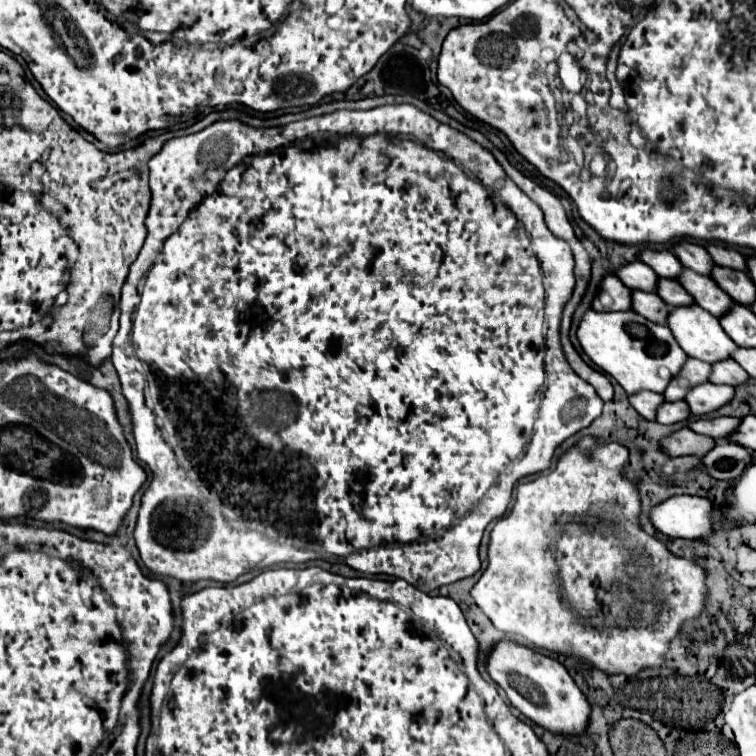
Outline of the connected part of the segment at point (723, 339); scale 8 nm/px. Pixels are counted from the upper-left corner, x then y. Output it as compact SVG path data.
M675 307L667 319L669 329L673 331L679 347L689 355L705 363L717 363L731 359L733 349L737 345L723 331L717 317L705 313L705 309L691 307Z

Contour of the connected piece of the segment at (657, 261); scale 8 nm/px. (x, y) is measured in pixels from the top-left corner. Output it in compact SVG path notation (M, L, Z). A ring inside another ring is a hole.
M643 251L639 259L651 265L653 271L657 271L659 277L663 279L679 279L683 271L683 265L679 263L679 259L669 251Z

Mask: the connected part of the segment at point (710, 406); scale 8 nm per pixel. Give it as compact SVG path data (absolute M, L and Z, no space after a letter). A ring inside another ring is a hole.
M705 383L705 385L697 385L695 389L691 389L685 397L685 401L691 407L693 415L707 415L713 413L717 409L721 409L721 405L727 405L729 401L733 401L733 389L729 385L715 385L715 383Z

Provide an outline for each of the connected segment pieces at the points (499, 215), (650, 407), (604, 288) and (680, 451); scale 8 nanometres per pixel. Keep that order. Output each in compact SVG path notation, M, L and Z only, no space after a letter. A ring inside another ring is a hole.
M403 103L403 105L381 105L381 107L375 107L375 109L369 109L369 111L351 111L351 109L339 109L339 111L333 111L333 113L325 113L325 115L317 115L317 117L309 117L309 119L303 119L303 121L295 121L295 123L289 123L289 125L285 125L285 127L269 127L269 129L263 129L263 127L261 127L261 129L255 129L255 127L249 127L249 125L245 125L245 123L239 123L239 121L237 121L237 119L227 119L227 121L215 121L215 123L211 123L211 125L209 125L209 127L205 127L205 129L203 129L203 131L199 131L199 133L193 133L193 135L185 135L185 137L175 137L175 139L169 139L169 141L167 141L167 143L165 143L165 145L163 145L163 149L161 149L161 151L159 151L159 153L157 153L157 155L155 155L155 157L153 157L153 159L151 159L151 161L149 161L149 169L151 169L151 181L149 181L149 185L151 185L151 209L149 209L149 215L147 215L147 221L145 221L145 225L147 225L147 231L149 231L149 235L147 235L147 239L145 239L145 245L143 245L143 249L141 249L141 253L139 253L139 257L137 257L137 259L135 259L135 261L133 261L133 265L131 265L131 269L129 269L129 277L127 277L127 281L125 281L125 285L123 285L123 293L121 293L121 301L119 301L119 307L121 307L121 327L119 327L119 333L117 333L117 337L115 337L115 341L113 341L113 353L111 353L111 361L113 361L113 365L115 365L115 369L117 369L117 373L119 373L119 379L121 379L121 385L123 385L123 395L125 395L125 399L127 399L127 401L129 401L129 411L131 411L131 419L133 419L133 435L135 435L135 443L137 443L137 455L139 455L139 459L141 459L141 461L145 461L145 463L147 463L147 465L149 465L149 469L151 469L151 471L153 471L153 481L151 481L151 485L149 485L149 489L147 489L147 491L145 491L145 495L143 495L143 499L141 499L141 511L139 511L139 519L137 519L137 527L135 527L135 543L137 543L137 549L139 549L139 555L141 555L141 561L143 561L143 563L145 563L145 567L147 567L147 569L149 569L149 571L151 571L151 573L155 573L155 575L169 575L169 577L173 577L173 579L179 579L179 581L181 581L181 583L197 583L197 581L203 581L203 579L211 579L211 581L219 581L219 583L231 583L231 581L235 581L235 579L237 579L237 577L239 577L239 575L243 575L243 573L247 573L247 571L251 571L251 569L255 569L255 567L257 567L257 569L259 569L259 571L261 571L261 569L262 569L262 570L266 570L266 569L269 569L269 567L270 567L270 568L273 568L273 566L275 566L275 565L277 565L277 564L278 564L278 563L289 563L289 562L291 562L291 563L307 563L307 562L309 562L309 561L311 561L311 559L331 559L331 557L337 557L337 559L343 559L343 557L345 557L345 563L347 563L347 565L349 565L349 567L353 567L353 569L357 569L357 571L361 571L361 573L365 573L365 575L369 575L369 573L371 573L371 575L377 575L377 573L385 573L385 575L393 575L393 577L401 577L401 579L405 579L405 581L409 581L409 583L411 583L411 585L415 585L415 587L417 587L417 589L421 589L421 591L425 591L425 593L429 593L429 591L433 591L433 589L437 589L437 587L441 587L441 585L449 585L449 583L455 583L455 581L459 581L459 579L463 579L463 577L469 577L469 575L473 575L473 573L477 573L477 571L479 571L479 567L481 567L481 559L479 559L479 543L481 543L481 535L483 535L483 531L485 531L485 527L487 527L487 525L489 525L489 523L491 523L491 521L495 521L495 519L499 519L499 517L501 517L501 515L503 515L503 513L505 513L505 509L507 509L507 505L509 505L509 503L510 503L510 501L511 501L511 491L513 491L513 489L514 489L514 487L515 487L515 481L519 481L519 479L521 479L521 477L525 477L525 475L531 475L531 473L539 473L539 471L543 471L543 469L547 469L547 465L549 465L549 461L551 461L551 457L553 457L553 453L555 453L555 447L557 447L557 445L559 445L559 443L561 443L561 441L565 441L565 439L567 439L567 437L571 437L571 435L573 435L573 433L577 433L577 431L581 431L581 429L585 429L585 427L589 427L589 425L591 425L591 421L595 421L595 419L597 419L597 417L599 417L599 415L601 415L601 409L603 409L603 401L601 401L601 397L597 397L597 393L595 393L595 389L593 389L593 387L591 387L591 385L589 385L589 383L587 383L587 381L581 381L581 377L577 377L577 373L573 373L573 369L569 369L569 363L567 363L567 361L565 361L565 353L563 353L563 349L561 349L561 341L559 341L559 325L561 325L561 315L563 315L563 309L565 309L565 303L567 303L567 301L569 301L569 297L571 297L571 295L573 295L573 285L575 285L575 277L573 277L573 253L571 253L571 249L569 249L569 245L567 245L567 243L565 243L565 241L561 241L561 239L557 239L557 237L555 237L555 235L553 235L553 233L551 233L551 231L549 231L549 229L547 229L547 225L545 225L545 221L543 221L543 213L541 213L541 209L539 209L539 207L537 207L537 205L535 205L535 203L533 203L533 201L531 201L531 199L529 199L529 197L527 197L527 195L525 195L525 193L523 193L523 191L521 191L521 189L519 189L519 187L517 187L517 185L515 185L515 183L513 183L513 181L511 181L511 179L509 179L509 177L507 177L507 175L505 175L505 171L503 171L503 169L501 169L501 165L499 165L499 163L497 163L497 161L495 161L495 157L493 157L493 155L491 155L491 153L489 153L489 151L487 151L487 149L483 149L483 147L481 147L481 145L477 145L477 143L475 143L475 141L471 141L471 139L469 139L469 137L467 137L467 135L463 135L463 133L459 133L459 131L455 131L455 129L451 129L451 127L449 127L449 125L443 125L443 123L439 123L439 121L437 121L437 119L433 119L433 117L431 117L431 115L427 115L427 113L423 113L423 111L419 111L419 109L417 109L417 107L415 107L415 105L409 105L409 103ZM337 133L339 133L339 135L349 135L349 133L353 133L353 135L369 135L369 133L373 133L373 135L369 135L369 137L353 137L353 135L349 135L349 137L337 137ZM383 133L397 133L397 135L413 135L413 137L415 137L415 139L417 139L417 141L411 141L411 139L409 139L409 137L389 137L389 135L383 135ZM211 153L217 153L217 155L219 155L219 161L217 161L217 165L213 165L213 163L211 163L211 159L209 159L209 155L211 155ZM143 277L145 277L145 285L141 285L141 289L139 289L139 281L141 281L141 279L143 279ZM137 357L139 357L139 359L141 359L141 363L143 363L143 369L145 369L145 377L147 377L147 391L149 391L149 397L147 397L147 399L149 399L149 401L151 401L151 407L153 407L153 409L155 409L155 411L159 411L159 419L161 419L161 424L159 424L159 423L157 423L157 415L155 415L155 411L153 411L153 409L149 409L149 407L147 407L147 403L145 403L145 393L143 393L143 389L145 389L145 377L141 377L141 371L139 371L139 359L137 359ZM295 549L305 549L305 559L297 559L297 555L295 555Z
M639 391L635 395L629 395L629 403L641 417L645 417L647 421L655 421L657 409L661 407L661 403L665 403L665 397L651 391Z
M607 275L601 283L599 295L593 299L595 311L631 311L631 289L625 287L617 275Z
M683 427L677 433L673 433L671 437L663 439L661 447L665 449L665 453L669 453L673 457L677 457L677 455L703 457L705 453L709 453L715 447L715 441L701 433L693 433L693 429L689 429L689 427Z

